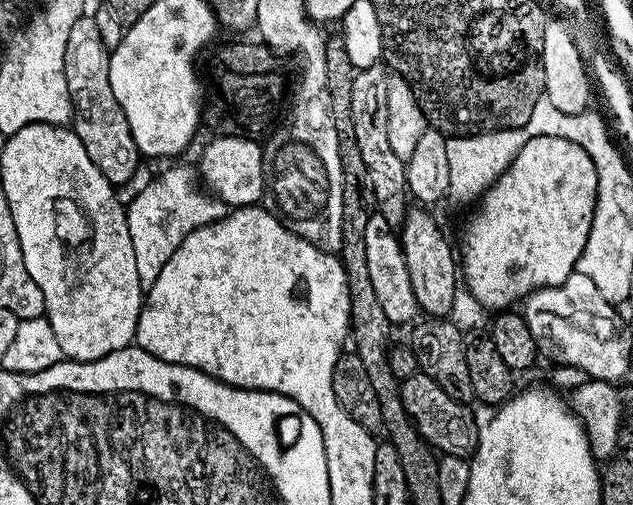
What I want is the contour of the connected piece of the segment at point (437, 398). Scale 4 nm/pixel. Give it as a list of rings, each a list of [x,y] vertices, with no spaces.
[[[420,373],[401,379],[401,396],[407,417],[411,417],[417,432],[429,442],[434,451],[442,456],[454,455],[457,459],[468,460],[477,450],[479,422],[473,416],[474,408],[470,404],[460,403],[455,397],[451,397],[451,393],[447,393],[447,389],[443,389],[443,385]]]

